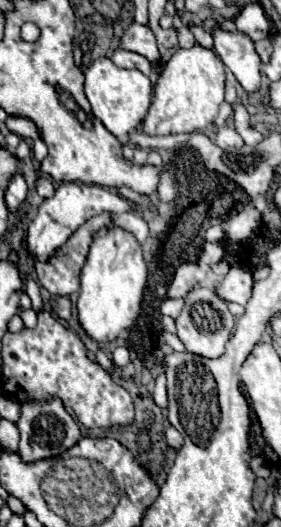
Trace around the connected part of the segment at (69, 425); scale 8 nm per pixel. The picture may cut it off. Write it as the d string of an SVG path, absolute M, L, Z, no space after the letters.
M60 398L22 402L20 404L20 418L16 424L20 428L18 452L20 452L22 460L28 460L28 462L36 462L36 460L48 458L48 456L58 456L60 452L68 450L72 444L76 444L82 438L78 424L66 412Z

